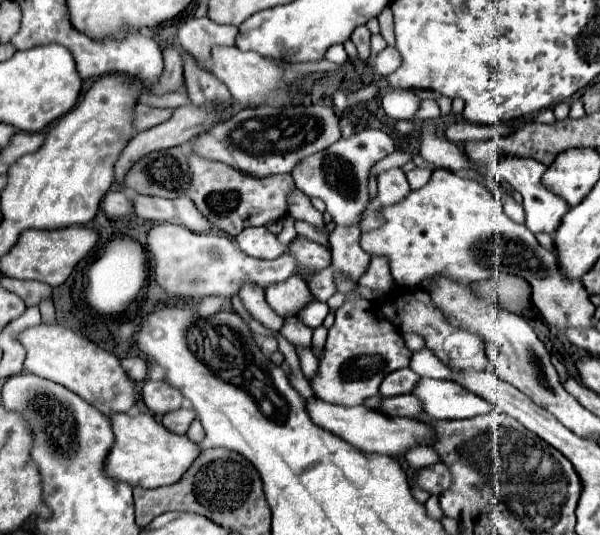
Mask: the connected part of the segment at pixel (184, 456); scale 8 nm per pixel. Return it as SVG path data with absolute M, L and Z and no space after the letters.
M110 414L108 416L114 430L114 444L104 460L104 472L108 478L118 482L130 482L130 486L160 488L174 484L182 478L190 462L200 454L198 444L190 442L186 436L172 434L152 414Z

